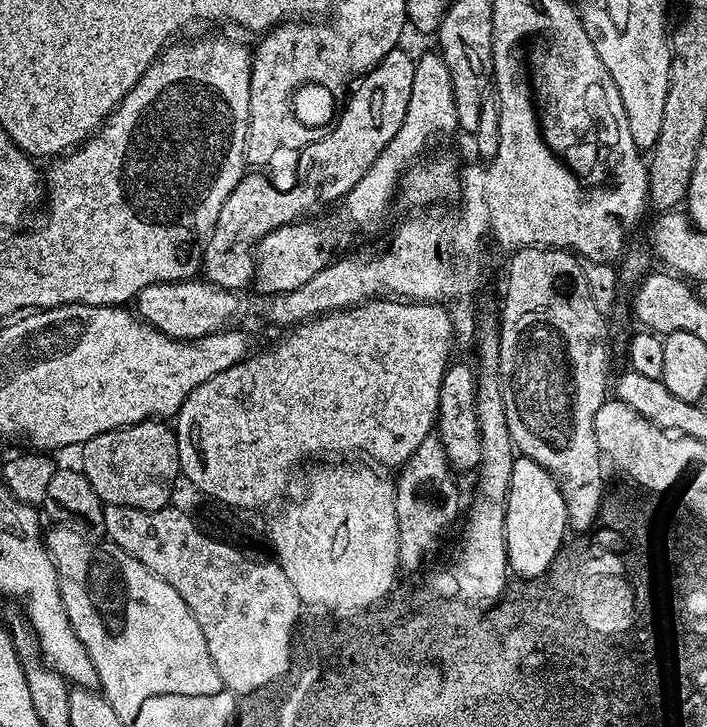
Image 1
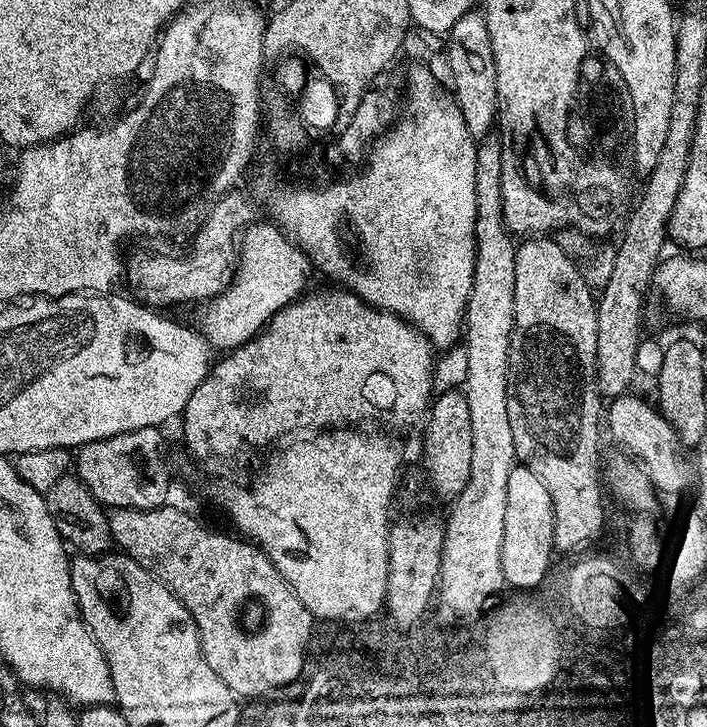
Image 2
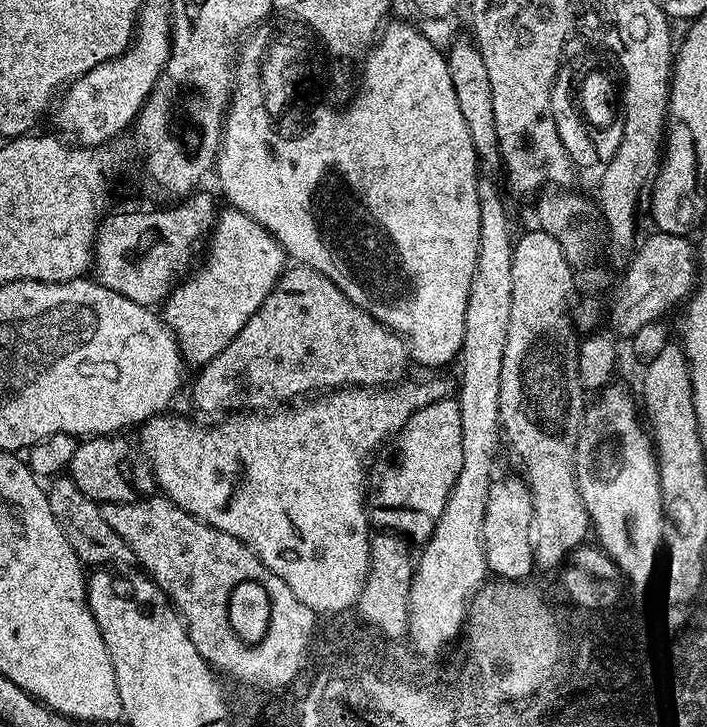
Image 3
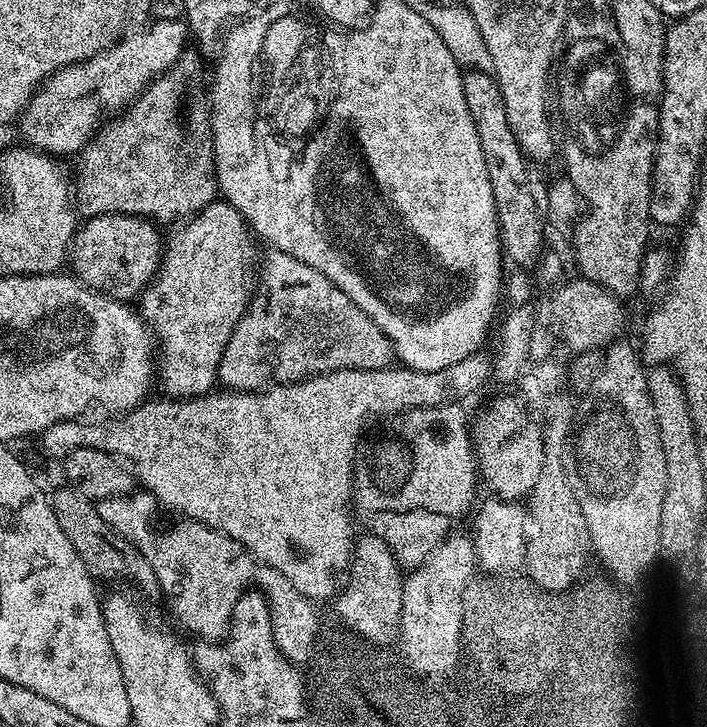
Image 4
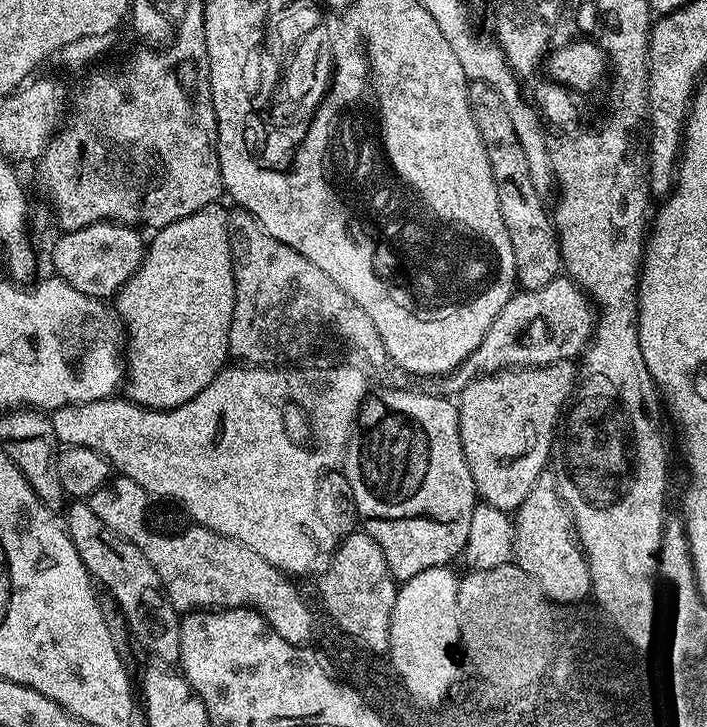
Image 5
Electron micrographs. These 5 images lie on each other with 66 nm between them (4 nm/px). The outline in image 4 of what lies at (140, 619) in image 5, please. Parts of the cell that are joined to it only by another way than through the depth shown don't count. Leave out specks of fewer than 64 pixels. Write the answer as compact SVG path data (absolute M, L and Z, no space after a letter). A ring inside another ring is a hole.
M63 487L56 493L54 491L51 493L52 509L58 518L58 526L62 526L62 534L70 538L74 550L78 550L82 562L88 567L93 577L100 582L125 580L126 583L141 588L146 595L159 597L161 595L160 583L144 555L103 520L93 500L86 498L77 488Z

